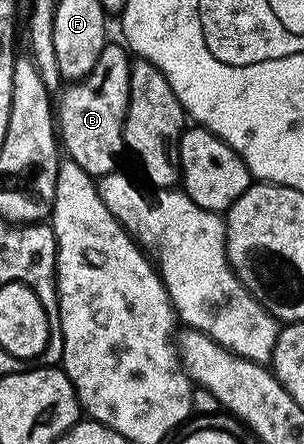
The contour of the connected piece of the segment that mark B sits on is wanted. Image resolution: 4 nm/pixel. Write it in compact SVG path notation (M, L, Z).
M106 44L95 68L80 80L66 85L55 102L55 126L68 157L88 174L114 173L113 161L125 145L125 113L129 103L130 55L124 45Z

